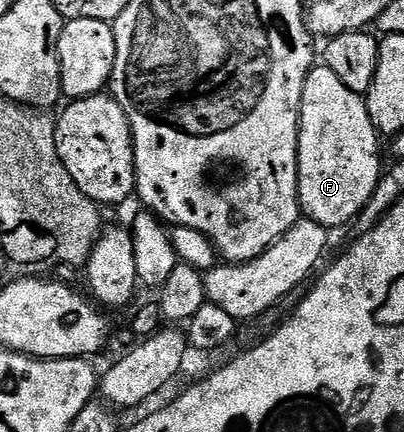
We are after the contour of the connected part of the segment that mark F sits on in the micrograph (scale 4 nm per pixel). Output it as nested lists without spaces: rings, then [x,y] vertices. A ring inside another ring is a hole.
[[[314,65],[303,84],[301,131],[297,145],[297,183],[304,217],[326,228],[345,226],[348,222],[350,225],[356,219],[371,200],[383,173],[381,146],[377,141],[379,135],[367,112],[365,98],[351,92],[351,88],[347,88],[347,84],[343,84],[329,66]]]

